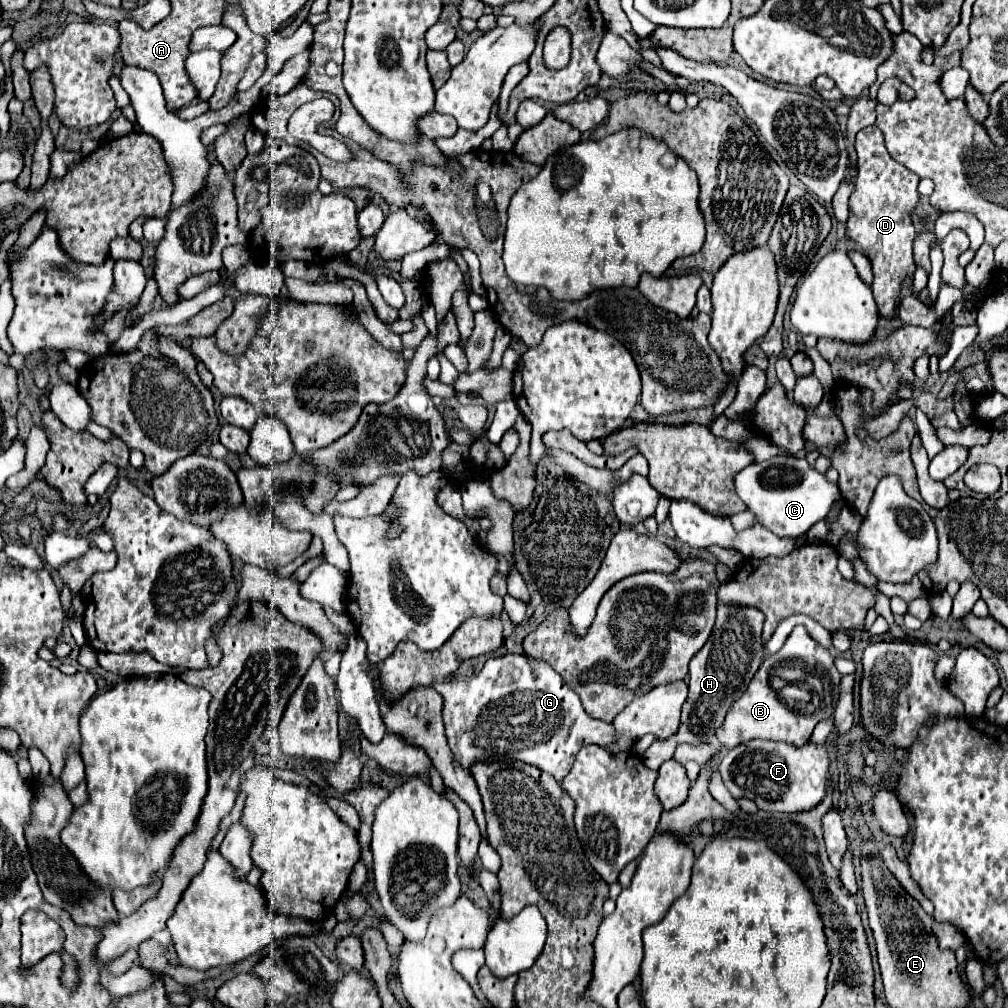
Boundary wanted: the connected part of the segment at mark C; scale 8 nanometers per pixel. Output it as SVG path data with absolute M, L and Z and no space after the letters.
M793 455L751 463L735 475L733 483L741 501L757 517L757 523L773 531L777 537L799 537L807 533L809 527L825 519L831 505L841 499L841 491L835 483L829 483L813 465Z

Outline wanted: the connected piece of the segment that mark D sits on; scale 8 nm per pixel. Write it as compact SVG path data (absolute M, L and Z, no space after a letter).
M873 125L865 127L855 137L859 175L855 191L849 197L849 219L847 219L847 239L857 243L873 263L873 295L883 319L893 319L899 305L903 283L913 277L913 239L915 227L911 215L919 203L919 177L907 167L901 167L893 157L889 157L883 143L883 133Z

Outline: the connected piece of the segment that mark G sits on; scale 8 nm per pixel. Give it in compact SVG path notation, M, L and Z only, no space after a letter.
M497 655L489 657L475 677L449 677L445 683L437 683L435 689L443 695L443 723L447 741L457 763L469 771L469 767L477 761L487 761L487 757L509 757L519 759L529 765L539 767L545 773L551 773L557 781L561 781L573 767L575 753L587 743L609 745L617 741L617 733L613 731L613 723L605 723L601 719L593 719L583 707L581 699L575 691L571 691L561 675L557 675L549 665L537 659L529 659L527 655Z

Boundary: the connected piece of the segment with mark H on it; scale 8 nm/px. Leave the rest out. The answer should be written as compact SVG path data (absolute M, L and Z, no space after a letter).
M723 605L717 607L717 623L713 627L713 633L705 647L691 659L689 663L689 697L683 703L681 723L677 733L665 741L655 741L643 755L643 761L647 767L657 769L663 761L667 761L675 747L679 743L689 745L701 745L703 743L703 727L689 725L691 719L697 723L697 719L703 717L703 709L729 709L745 691L751 677L757 673L761 661L763 661L763 645L761 645L761 629L763 629L763 615L761 611L753 607L735 607L735 605Z

